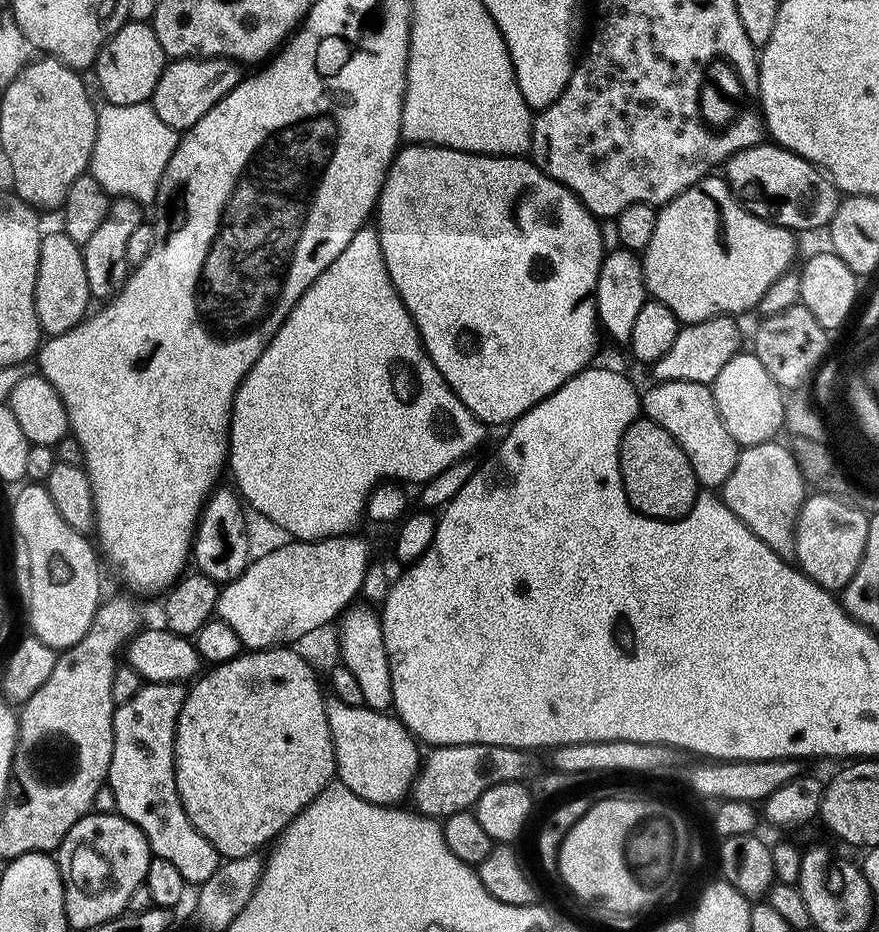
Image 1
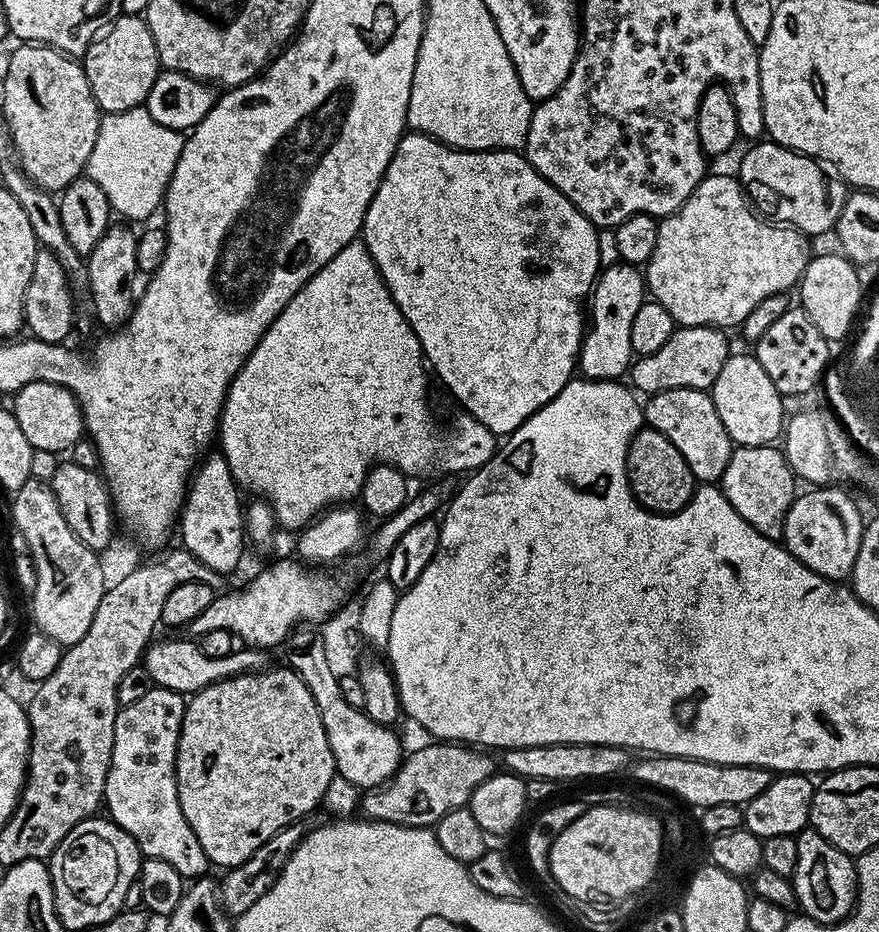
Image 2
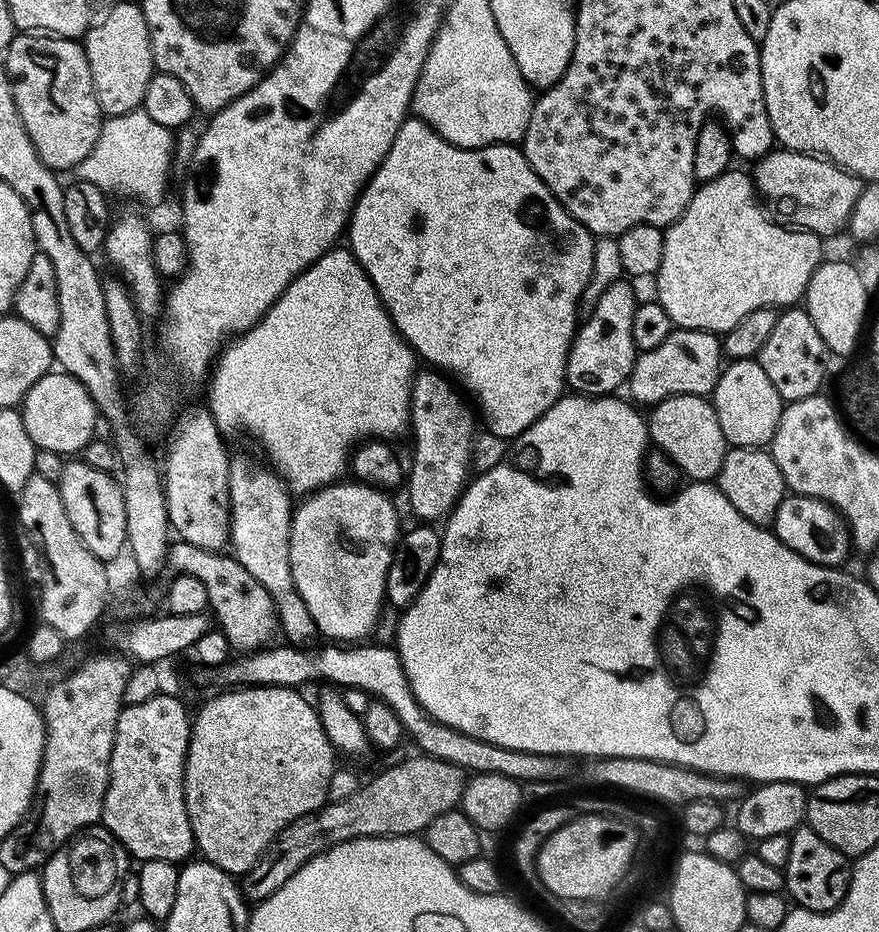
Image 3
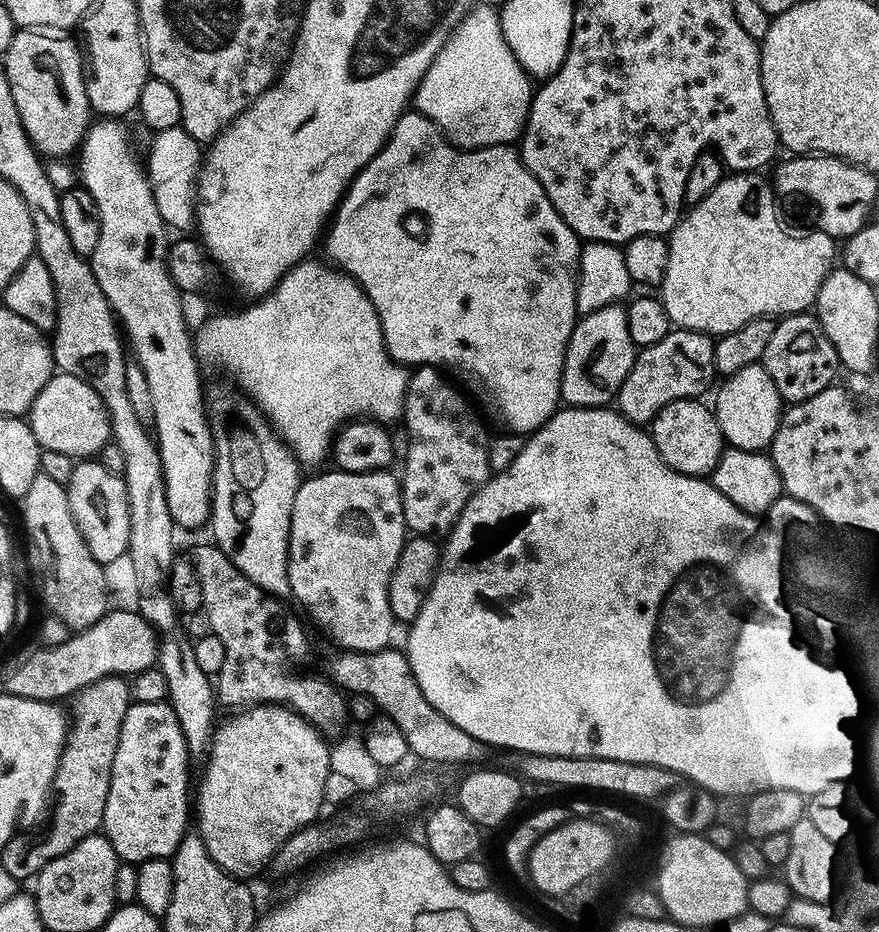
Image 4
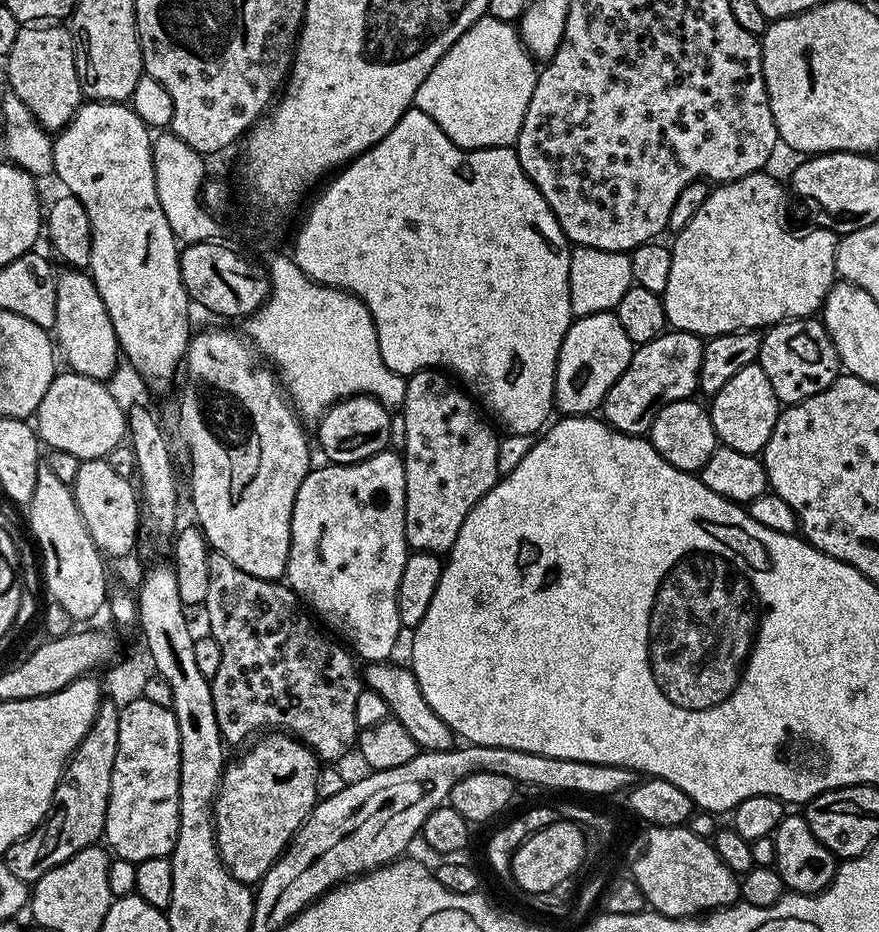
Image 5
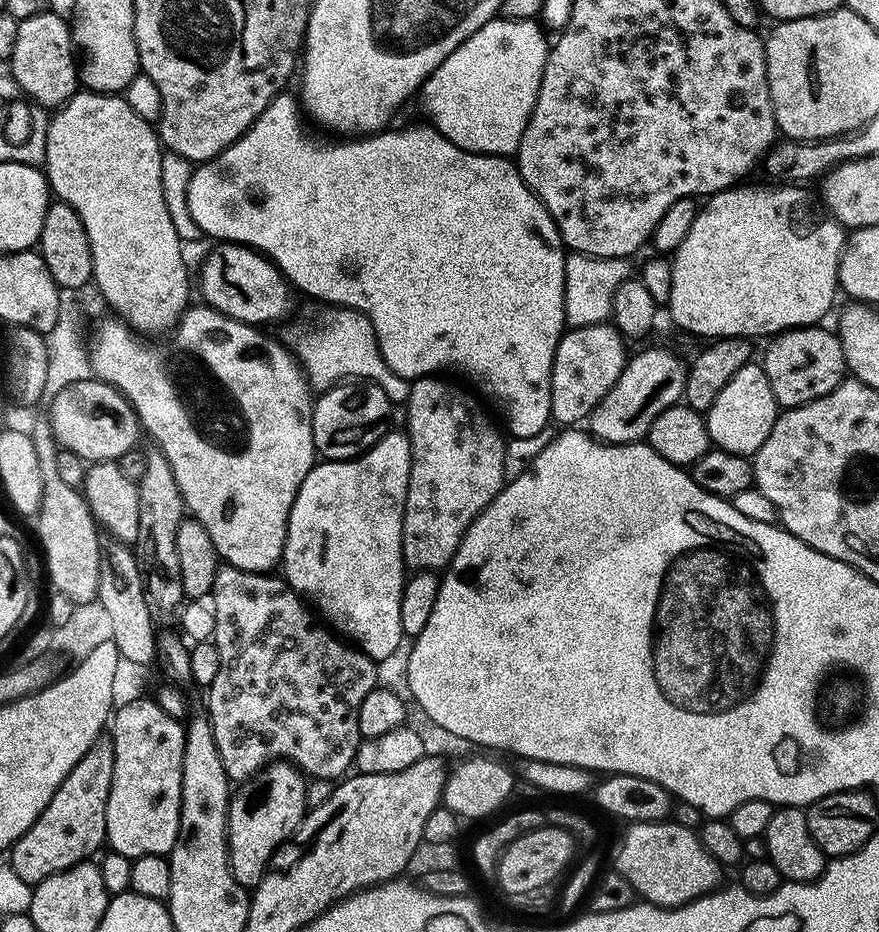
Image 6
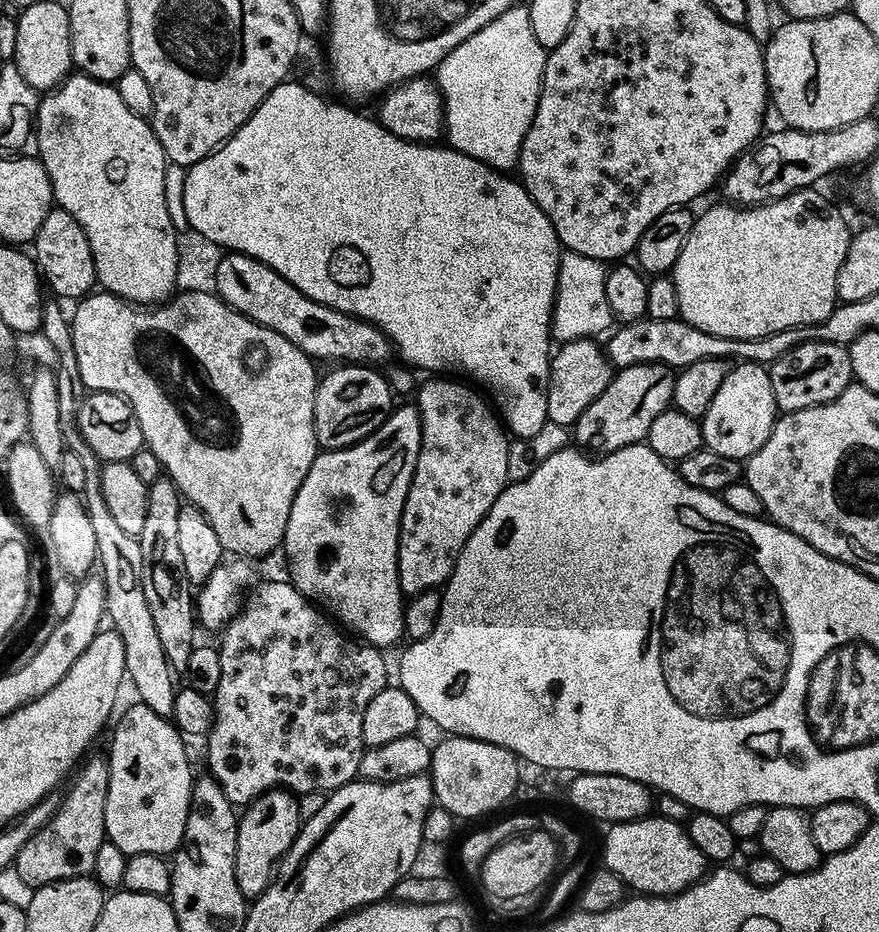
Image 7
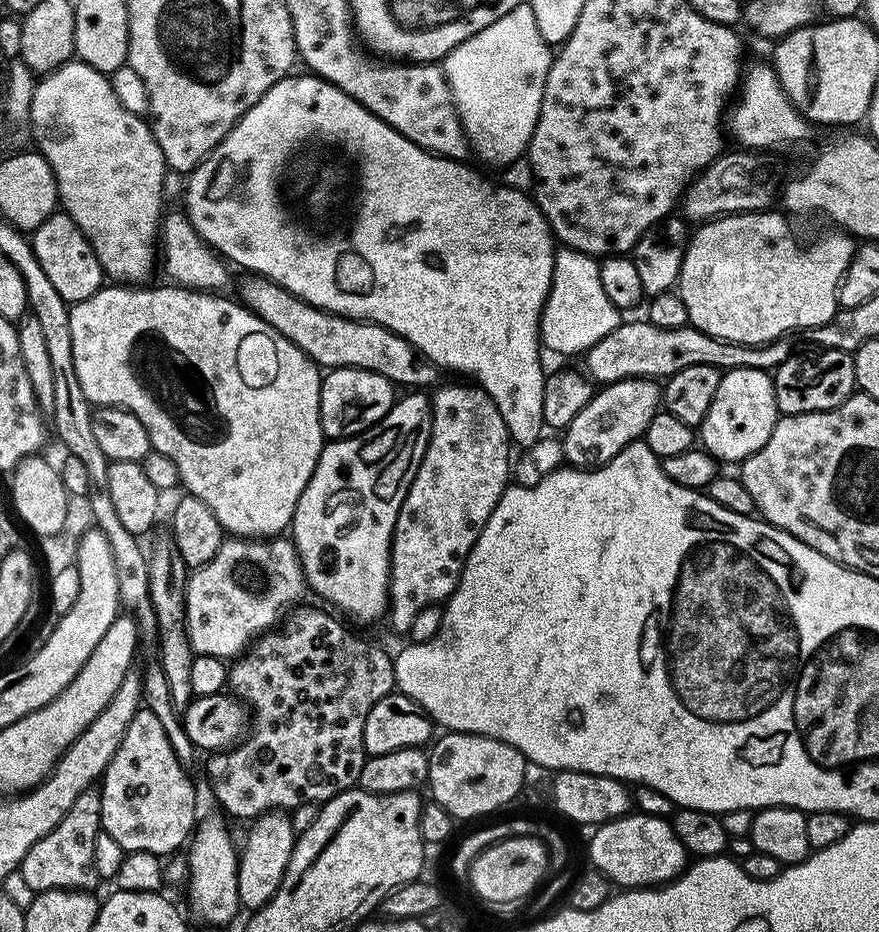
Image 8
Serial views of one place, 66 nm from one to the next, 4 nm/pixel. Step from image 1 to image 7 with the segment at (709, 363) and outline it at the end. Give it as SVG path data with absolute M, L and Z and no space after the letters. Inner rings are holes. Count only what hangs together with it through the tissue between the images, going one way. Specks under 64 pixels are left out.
M634 364L619 369L606 390L602 390L602 394L598 394L598 398L594 398L594 402L590 402L590 406L586 406L577 418L575 443L581 449L593 448L596 451L593 453L607 454L647 441L654 418L658 418L658 414L666 411L672 403L675 381L676 372L665 364Z

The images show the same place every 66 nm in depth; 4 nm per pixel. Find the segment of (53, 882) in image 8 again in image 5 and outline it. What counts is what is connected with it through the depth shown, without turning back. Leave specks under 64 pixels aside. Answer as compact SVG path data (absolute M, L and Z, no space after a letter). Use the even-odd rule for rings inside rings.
M111 702L101 703L91 730L72 753L68 767L60 777L60 785L54 790L52 810L43 825L35 828L23 840L12 844L2 857L4 865L29 886L42 878L42 874L54 870L54 866L62 866L62 862L78 854L78 850L93 847L103 837L106 810L110 802L110 782L114 774L114 758L118 754L119 717L119 707Z

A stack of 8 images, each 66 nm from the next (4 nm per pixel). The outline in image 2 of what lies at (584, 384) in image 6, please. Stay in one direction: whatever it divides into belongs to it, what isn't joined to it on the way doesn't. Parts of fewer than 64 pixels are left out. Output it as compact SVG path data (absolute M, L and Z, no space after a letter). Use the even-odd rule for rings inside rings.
M619 262L605 267L590 293L590 323L580 345L578 372L590 380L620 380L634 360L630 329L638 310L646 303L646 276L637 265Z

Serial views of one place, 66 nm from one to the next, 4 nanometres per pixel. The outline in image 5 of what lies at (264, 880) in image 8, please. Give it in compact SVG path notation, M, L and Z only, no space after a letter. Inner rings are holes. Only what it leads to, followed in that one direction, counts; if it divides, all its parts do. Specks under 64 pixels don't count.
M275 730L261 735L255 743L241 752L244 753L224 769L220 789L216 792L216 801L212 803L212 823L216 826L218 854L228 867L228 873L238 882L255 886L270 870L270 866L284 855L296 833L316 807L318 799L315 787L322 774L322 764L312 753L312 749L303 742Z

